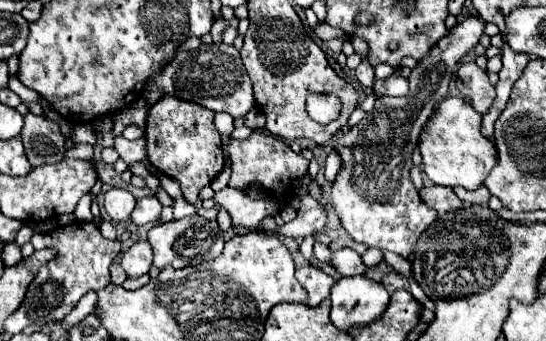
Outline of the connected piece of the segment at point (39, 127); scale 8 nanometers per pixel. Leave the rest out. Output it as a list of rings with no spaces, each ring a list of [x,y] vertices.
[[[25,114],[25,126],[21,130],[21,140],[25,144],[27,158],[33,166],[55,164],[65,156],[65,136],[57,122],[43,116]]]

